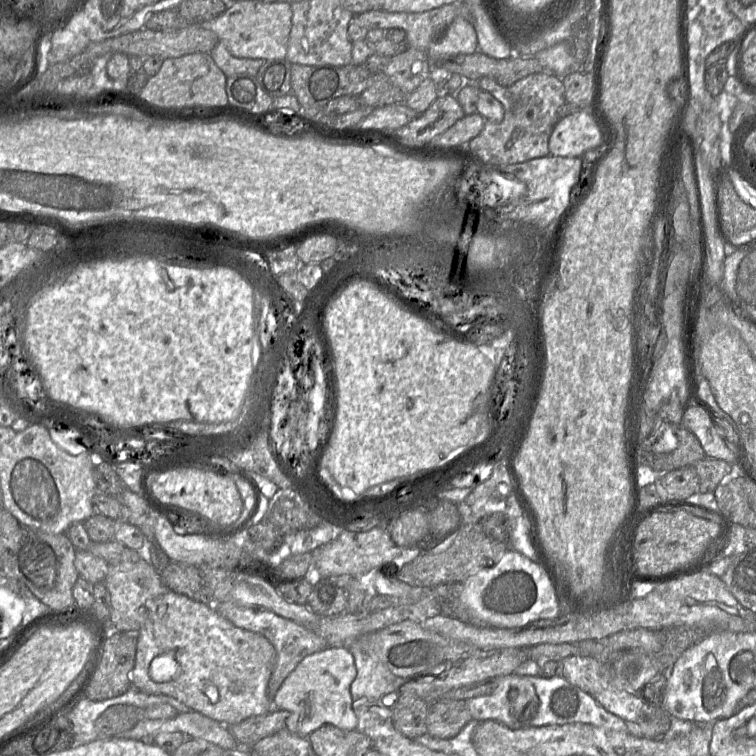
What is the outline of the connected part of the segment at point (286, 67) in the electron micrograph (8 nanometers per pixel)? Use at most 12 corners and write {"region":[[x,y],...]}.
{"region":[[266,60],[256,78],[271,97],[291,93],[291,65]]}

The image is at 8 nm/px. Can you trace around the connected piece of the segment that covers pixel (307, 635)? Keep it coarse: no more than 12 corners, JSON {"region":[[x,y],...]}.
{"region":[[207,603],[276,650],[271,700],[308,655],[328,646],[304,626],[263,608]]}

